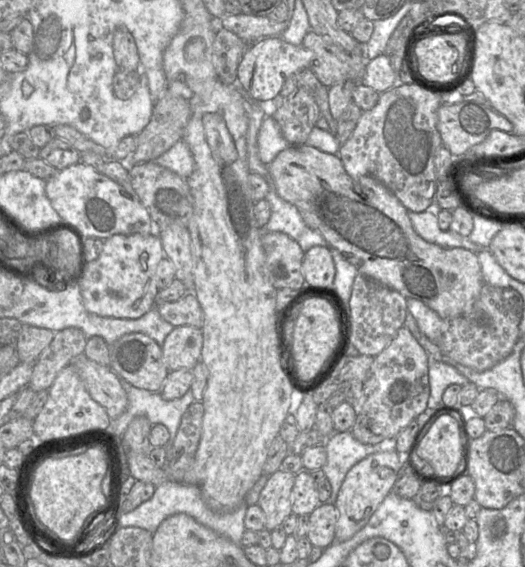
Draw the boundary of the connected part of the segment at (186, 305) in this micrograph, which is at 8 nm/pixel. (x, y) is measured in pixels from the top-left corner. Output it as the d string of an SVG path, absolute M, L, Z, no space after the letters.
M188 292L178 301L156 302L155 307L160 316L174 327L187 325L202 329L203 311L193 292Z

